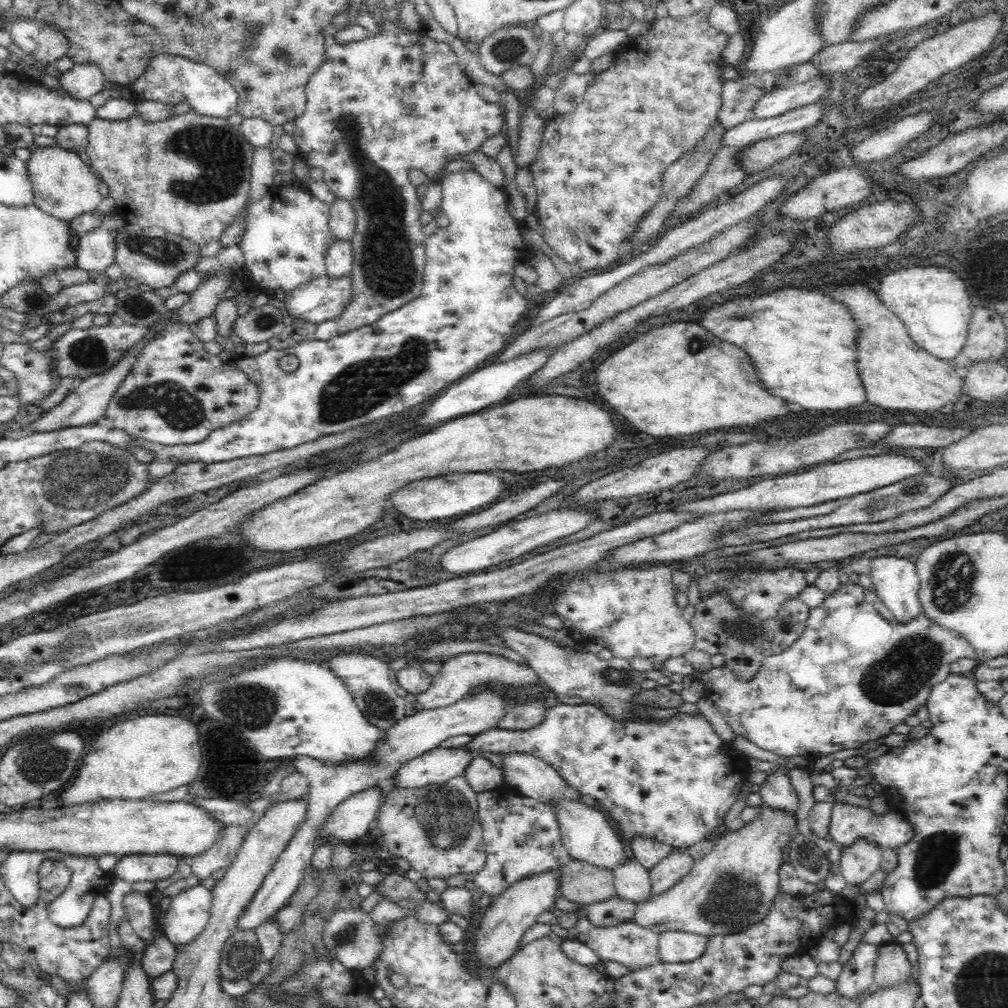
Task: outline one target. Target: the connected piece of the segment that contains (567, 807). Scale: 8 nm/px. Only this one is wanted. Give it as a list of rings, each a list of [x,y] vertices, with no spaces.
[[[562,800],[554,806],[553,810],[556,813],[558,825],[560,825],[562,843],[564,843],[572,859],[598,868],[610,869],[611,871],[619,864],[626,862],[627,857],[624,854],[624,846],[618,839],[616,832],[610,827],[610,824],[606,822],[602,812],[598,812],[592,805],[587,806],[583,802],[575,802],[574,800]]]

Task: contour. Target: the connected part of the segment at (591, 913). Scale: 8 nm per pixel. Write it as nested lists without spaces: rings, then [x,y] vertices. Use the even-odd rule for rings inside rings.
[[[615,896],[610,898],[610,900],[585,906],[584,909],[591,927],[602,928],[616,926],[630,920],[634,916],[636,906]]]

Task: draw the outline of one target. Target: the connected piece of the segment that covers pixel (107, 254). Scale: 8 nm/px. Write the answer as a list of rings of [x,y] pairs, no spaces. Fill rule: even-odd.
[[[116,212],[106,215],[93,231],[82,235],[74,252],[75,267],[104,274],[115,262],[114,236],[127,220]]]

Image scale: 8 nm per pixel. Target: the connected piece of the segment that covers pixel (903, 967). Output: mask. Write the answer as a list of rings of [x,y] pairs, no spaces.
[[[886,939],[879,945],[873,981],[879,988],[888,988],[910,980],[910,962],[902,944]]]

